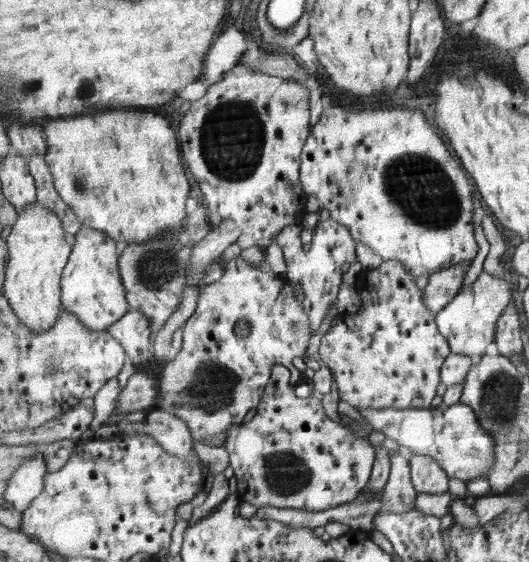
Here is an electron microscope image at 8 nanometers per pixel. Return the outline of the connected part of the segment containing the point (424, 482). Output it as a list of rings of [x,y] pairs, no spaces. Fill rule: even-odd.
[[[412,456],[412,483],[419,493],[444,494],[448,492],[449,475],[437,459],[430,456]]]

